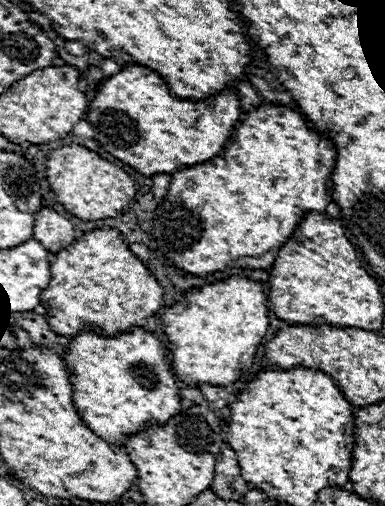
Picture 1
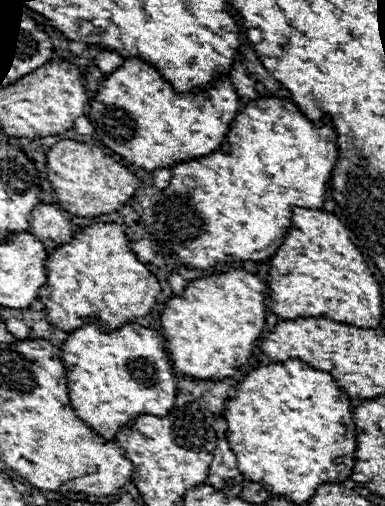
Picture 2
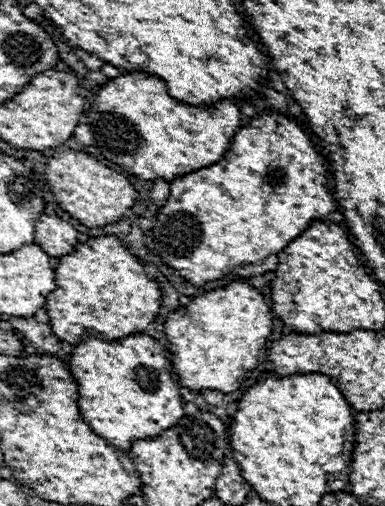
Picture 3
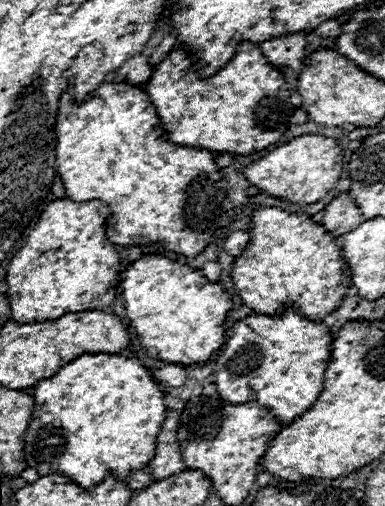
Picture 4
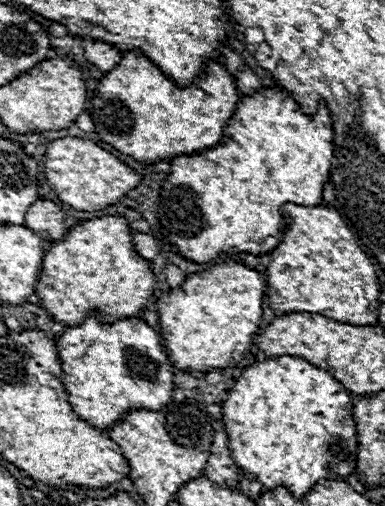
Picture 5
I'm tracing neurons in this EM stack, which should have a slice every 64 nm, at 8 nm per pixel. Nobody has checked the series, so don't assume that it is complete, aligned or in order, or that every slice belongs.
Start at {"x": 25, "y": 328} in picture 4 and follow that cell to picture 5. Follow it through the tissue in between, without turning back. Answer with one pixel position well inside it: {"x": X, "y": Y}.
{"x": 361, "y": 358}

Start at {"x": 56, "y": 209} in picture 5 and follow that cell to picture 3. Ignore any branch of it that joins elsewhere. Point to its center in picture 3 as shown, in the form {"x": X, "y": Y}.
{"x": 56, "y": 237}

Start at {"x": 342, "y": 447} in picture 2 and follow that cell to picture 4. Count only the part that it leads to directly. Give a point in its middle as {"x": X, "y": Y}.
{"x": 101, "y": 414}

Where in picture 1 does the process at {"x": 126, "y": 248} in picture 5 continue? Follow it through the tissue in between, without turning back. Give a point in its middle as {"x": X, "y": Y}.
{"x": 96, "y": 281}

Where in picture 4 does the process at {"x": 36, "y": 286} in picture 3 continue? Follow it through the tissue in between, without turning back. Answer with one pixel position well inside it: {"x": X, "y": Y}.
{"x": 380, "y": 255}

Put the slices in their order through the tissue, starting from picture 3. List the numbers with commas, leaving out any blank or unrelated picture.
3, 1, 2, 5, 4

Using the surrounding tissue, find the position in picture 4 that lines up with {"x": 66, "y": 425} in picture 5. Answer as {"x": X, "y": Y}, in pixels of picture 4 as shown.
{"x": 318, "y": 425}

